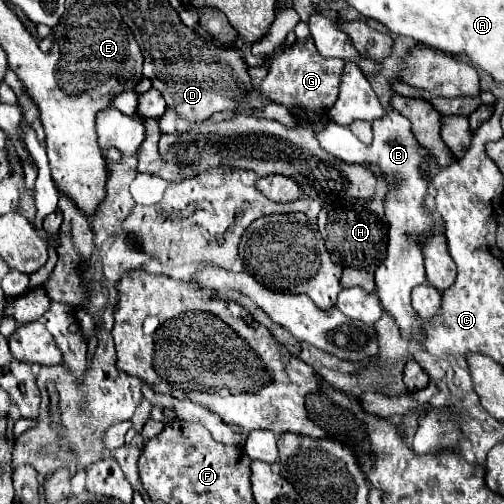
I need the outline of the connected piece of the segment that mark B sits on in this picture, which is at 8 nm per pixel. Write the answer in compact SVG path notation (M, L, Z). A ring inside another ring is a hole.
M389 110L381 120L375 122L375 138L371 146L363 146L349 128L343 128L335 122L329 122L319 134L319 144L323 150L333 154L335 158L347 162L347 164L369 164L375 163L379 166L383 178L389 182L389 192L385 198L385 212L389 220L389 246L387 246L387 258L375 272L375 282L379 290L379 300L383 308L395 318L399 324L403 336L413 338L417 342L423 340L423 334L419 332L421 324L415 320L415 310L411 308L411 290L425 280L425 266L423 266L423 254L417 244L419 234L427 234L435 222L433 214L427 210L425 196L431 182L421 178L419 164L423 162L423 154L419 152L419 144L411 132L411 124L405 116L401 116L395 110ZM391 180L397 180L399 184L393 186Z

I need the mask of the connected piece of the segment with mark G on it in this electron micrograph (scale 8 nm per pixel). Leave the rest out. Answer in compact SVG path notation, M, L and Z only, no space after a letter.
M297 40L291 50L275 56L271 62L271 70L267 78L261 82L259 92L263 94L265 100L277 102L287 108L313 110L323 113L335 104L335 98L339 94L339 84L341 84L341 70L343 70L343 60L341 58L325 58L315 50L313 40Z

